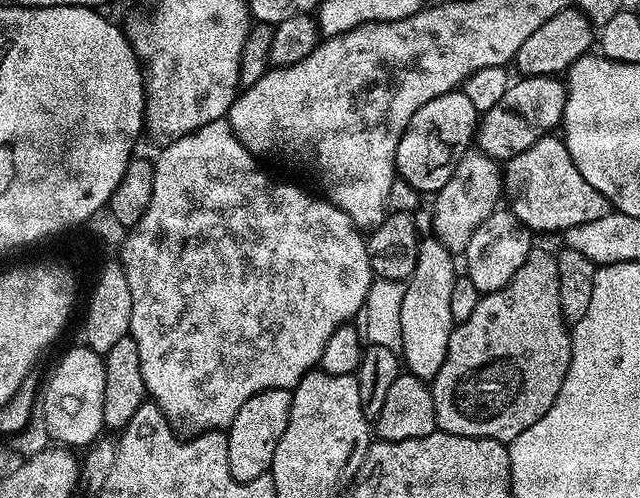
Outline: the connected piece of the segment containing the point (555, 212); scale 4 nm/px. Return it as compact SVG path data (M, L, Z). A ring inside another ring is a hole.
M550 134L539 138L535 146L527 146L523 154L503 164L503 196L508 211L528 226L530 232L557 232L564 234L571 226L583 226L583 222L595 222L610 211L611 205L599 190L583 178L579 167L571 158L564 139Z

